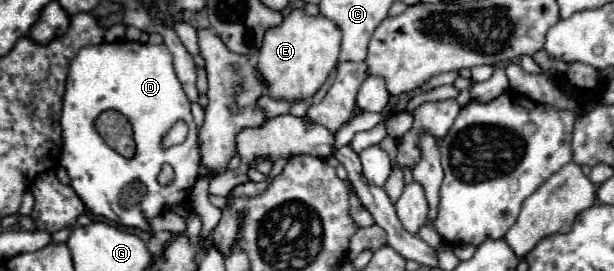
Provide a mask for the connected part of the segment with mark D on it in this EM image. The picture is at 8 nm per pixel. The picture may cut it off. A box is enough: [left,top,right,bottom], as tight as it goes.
[60,41,198,231]

